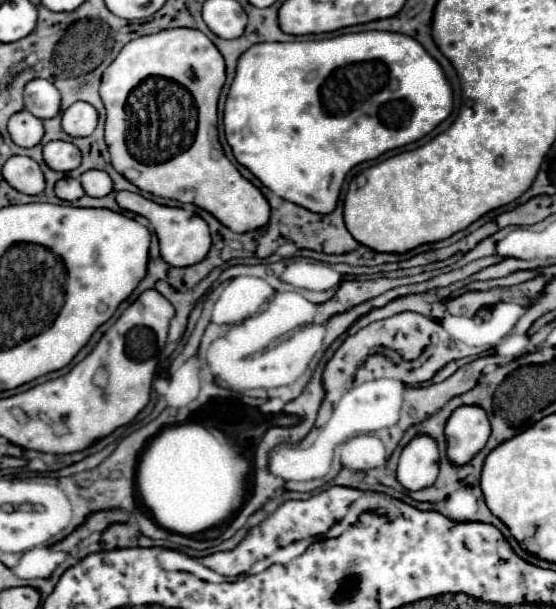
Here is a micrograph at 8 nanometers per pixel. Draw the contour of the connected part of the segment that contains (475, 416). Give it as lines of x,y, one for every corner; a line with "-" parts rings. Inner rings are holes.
462,405
458,407
446,423
446,443
448,459
454,465
464,465
476,455
490,437
490,421
482,407

